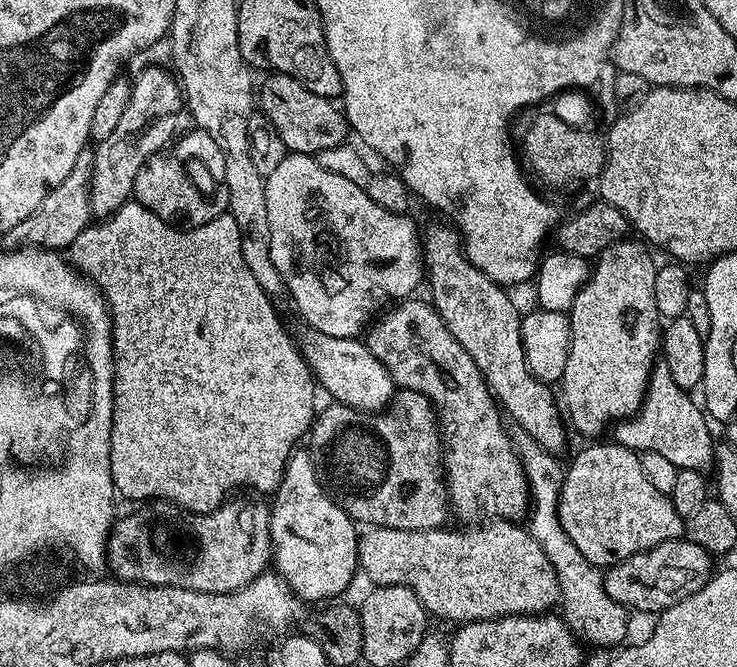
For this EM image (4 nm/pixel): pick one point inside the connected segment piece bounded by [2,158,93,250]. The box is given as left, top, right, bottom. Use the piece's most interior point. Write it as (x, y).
(65, 212)

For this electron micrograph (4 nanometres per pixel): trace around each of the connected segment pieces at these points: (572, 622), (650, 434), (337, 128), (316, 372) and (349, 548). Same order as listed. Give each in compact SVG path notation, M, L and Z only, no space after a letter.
M513 427L510 435L513 444L516 445L516 453L520 456L520 463L524 465L524 476L528 480L528 494L530 507L526 517L526 527L542 546L546 558L550 558L550 566L554 566L554 574L560 583L559 607L564 607L562 619L572 630L572 635L581 641L589 640L592 644L616 644L620 646L625 643L624 635L628 632L629 609L624 608L604 588L604 572L597 565L592 564L570 542L570 534L562 530L558 506L560 505L560 487L564 481L565 465L559 464L557 457L545 448L539 448L526 434L526 430Z
M663 358L657 359L652 365L652 373L648 379L648 389L644 395L644 401L640 411L632 416L627 416L625 420L615 421L616 428L615 443L626 446L629 450L637 454L653 452L656 456L661 456L668 464L673 464L673 469L694 470L695 472L707 473L714 464L714 443L712 444L712 432L708 429L710 425L709 417L705 409L699 403L691 400L689 389L678 386L670 375L670 369L666 367Z
M277 71L268 75L272 76L258 84L258 108L281 135L289 153L315 154L330 150L330 146L338 146L349 139L348 122L333 101L314 94L314 90L306 90L306 86L292 76Z
M321 332L315 333L311 338L312 344L303 345L302 348L304 360L317 385L323 391L325 388L335 403L358 408L361 412L379 412L389 407L394 396L392 375L386 366L382 366L382 362L378 362L378 358L374 358L374 354L370 354L363 339L334 338Z
M307 450L293 451L274 499L268 517L272 539L271 563L276 575L282 577L296 597L305 602L332 602L343 597L340 595L358 576L358 525L336 505L328 489L321 484Z

